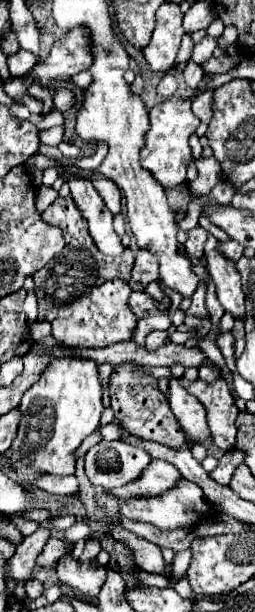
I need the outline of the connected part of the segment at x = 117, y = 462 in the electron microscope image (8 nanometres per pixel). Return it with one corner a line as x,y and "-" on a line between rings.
100,441
86,453
84,461
92,485
114,489
128,483
128,479
136,479
136,475
148,467
152,457
144,449
124,441

